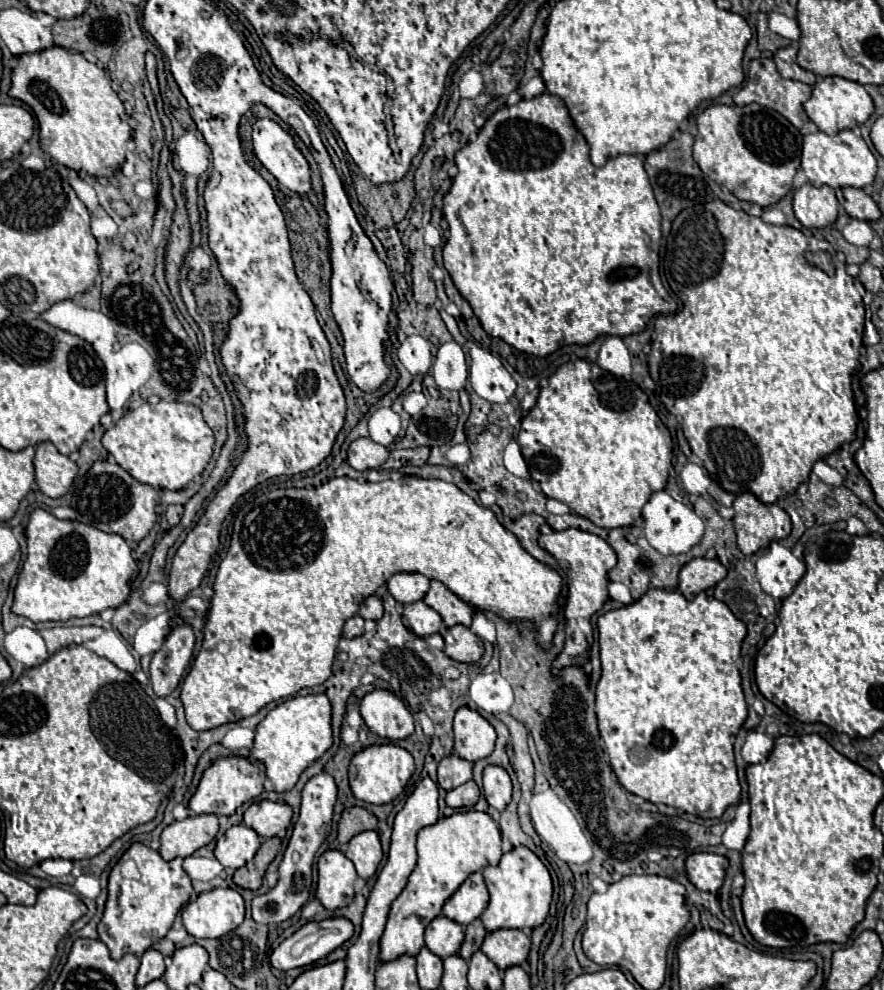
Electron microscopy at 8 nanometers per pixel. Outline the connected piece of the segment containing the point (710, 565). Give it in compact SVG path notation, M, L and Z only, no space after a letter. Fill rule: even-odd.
M694 558L680 570L678 588L686 600L692 600L696 594L716 586L724 578L726 578L726 568L718 560Z

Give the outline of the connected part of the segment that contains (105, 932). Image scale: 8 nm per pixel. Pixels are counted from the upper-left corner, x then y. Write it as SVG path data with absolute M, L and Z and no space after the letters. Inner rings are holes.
M136 842L122 854L118 864L110 872L108 900L104 916L98 924L98 938L108 946L110 956L114 960L122 958L124 954L142 956L144 950L148 950L162 936L166 936L178 910L190 900L190 896L192 896L192 882L182 868L182 858L174 858L168 862L156 850ZM130 858L136 862L140 870L138 880L128 880L122 878L120 874L120 864Z

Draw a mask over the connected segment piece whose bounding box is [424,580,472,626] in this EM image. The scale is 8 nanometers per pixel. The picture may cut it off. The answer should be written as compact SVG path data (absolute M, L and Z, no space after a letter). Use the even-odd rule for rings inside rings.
M438 580L430 582L430 590L424 596L424 602L442 616L446 626L454 626L454 624L470 626L472 622L472 608Z

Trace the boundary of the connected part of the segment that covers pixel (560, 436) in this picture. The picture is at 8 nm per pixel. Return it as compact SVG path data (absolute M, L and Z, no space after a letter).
M584 360L560 366L548 380L548 386L538 394L536 406L522 418L516 442L520 444L532 480L538 482L548 498L568 504L578 516L604 528L634 526L640 520L646 500L666 488L674 446L668 428L650 406L648 396L634 382Z

